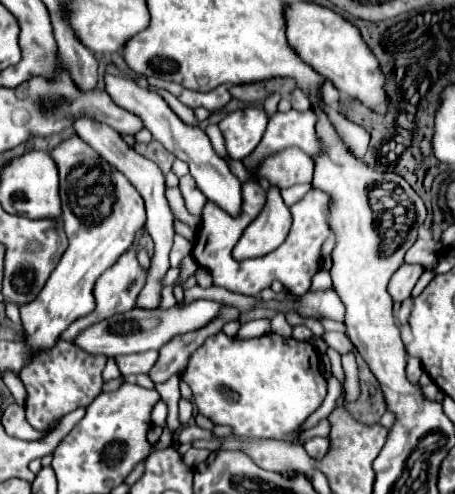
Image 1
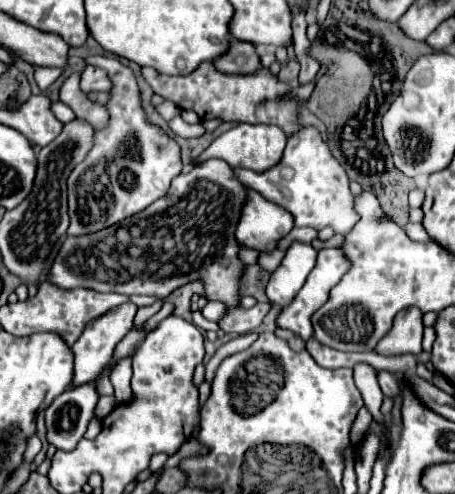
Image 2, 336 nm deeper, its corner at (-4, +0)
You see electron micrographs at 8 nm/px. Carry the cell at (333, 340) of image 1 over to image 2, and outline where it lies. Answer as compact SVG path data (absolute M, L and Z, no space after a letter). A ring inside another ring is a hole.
M379 370L379 372L377 372L377 382L379 382L381 390L385 392L385 396L395 396L395 394L399 394L399 386L395 384L397 380L395 380L395 376L393 376L391 372Z

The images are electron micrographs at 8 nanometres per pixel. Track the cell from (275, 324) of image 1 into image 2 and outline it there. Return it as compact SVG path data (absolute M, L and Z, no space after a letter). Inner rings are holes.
M207 160L197 166L183 166L181 174L173 180L171 190L165 198L153 202L143 212L109 226L101 232L89 234L89 236L67 236L47 278L51 278L53 284L59 288L91 288L97 292L119 292L119 294L151 294L157 298L167 298L175 288L183 286L185 282L201 278L207 288L207 300L221 300L227 304L227 314L219 322L219 328L223 332L233 334L247 334L253 332L267 312L271 310L271 304L253 307L249 309L239 308L239 296L237 296L237 278L243 272L243 264L237 260L237 240L235 240L235 224L239 220L239 210L245 200L245 186L241 186L229 168L229 164L223 164L223 160Z

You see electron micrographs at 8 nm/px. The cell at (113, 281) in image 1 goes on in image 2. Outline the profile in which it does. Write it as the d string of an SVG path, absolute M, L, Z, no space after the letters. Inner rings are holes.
M125 302L119 308L115 308L111 312L105 312L103 316L99 316L99 320L93 320L91 324L87 324L87 328L83 330L83 334L71 346L71 350L75 354L75 376L73 376L73 384L75 386L91 382L103 370L103 366L109 362L109 358L113 354L115 344L131 330L135 312L137 312L137 306L133 302Z

